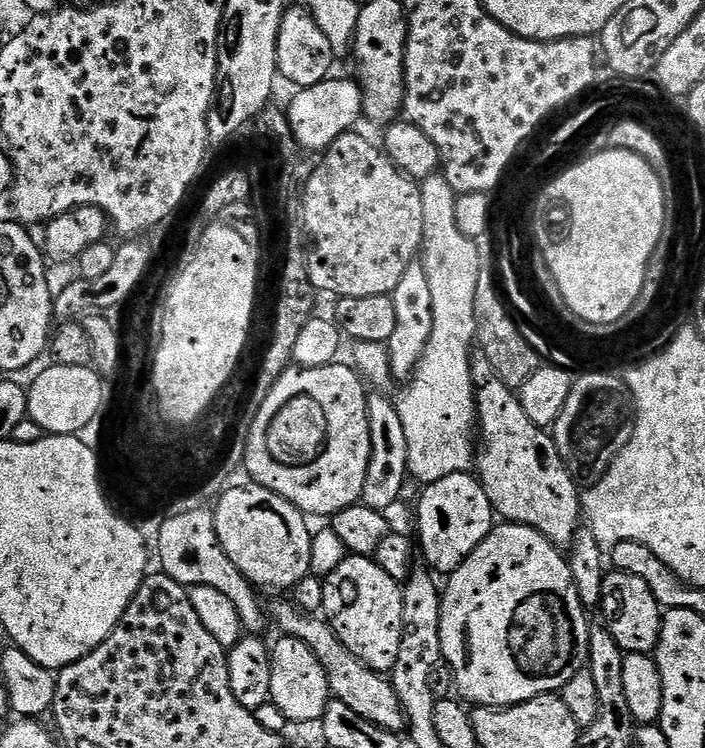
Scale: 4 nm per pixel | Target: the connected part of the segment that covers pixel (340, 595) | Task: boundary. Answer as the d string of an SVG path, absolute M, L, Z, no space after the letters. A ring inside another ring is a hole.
M345 555L344 561L323 581L323 615L336 631L336 637L366 666L381 674L391 673L398 662L398 646L402 642L402 587L366 556Z

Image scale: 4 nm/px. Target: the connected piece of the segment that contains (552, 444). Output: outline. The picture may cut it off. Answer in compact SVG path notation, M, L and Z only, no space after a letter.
M480 358L473 363L472 378L476 385L478 432L481 437L484 435L484 441L481 439L478 444L474 468L480 485L486 490L486 498L490 498L493 513L501 521L530 526L557 548L567 549L582 528L582 492L577 481L573 480L562 454L558 454L555 439L545 429L530 422L530 418L526 418L519 395L492 373L487 360Z

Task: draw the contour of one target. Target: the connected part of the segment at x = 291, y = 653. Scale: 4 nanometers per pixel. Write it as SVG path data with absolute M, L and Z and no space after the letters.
M281 635L280 641L271 645L272 665L270 666L271 704L278 706L282 714L293 725L312 724L323 721L324 711L329 700L333 699L330 686L326 682L326 670L322 670L322 662L314 658L314 650L305 640L293 636Z

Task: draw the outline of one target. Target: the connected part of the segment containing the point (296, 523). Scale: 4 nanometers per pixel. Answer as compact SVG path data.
M245 484L245 488L229 487L215 501L218 542L222 550L226 550L230 562L234 562L234 566L238 566L238 570L242 570L244 577L257 589L292 590L304 576L311 573L313 529L308 529L309 521L305 513L299 512L288 500L258 484Z

